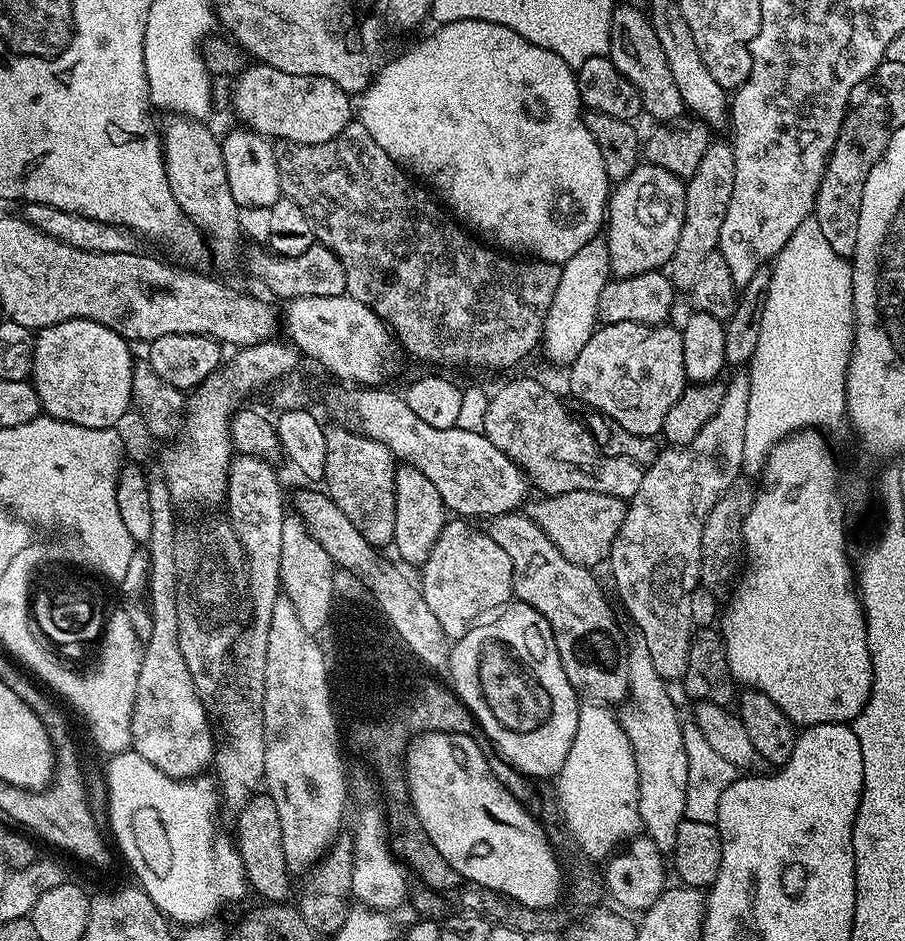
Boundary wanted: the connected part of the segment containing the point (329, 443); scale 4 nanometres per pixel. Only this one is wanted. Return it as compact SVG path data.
M332 422L332 425L329 423L325 427L324 437L326 438L326 470L324 471L322 484L326 489L327 496L337 504L338 508L342 510L342 513L346 514L350 522L358 528L358 533L366 538L366 542L375 546L381 546L381 544L386 544L386 546L391 545L394 538L394 510L396 509L394 506L394 478L396 477L396 469L398 467L396 457L393 456L389 448L382 446L382 442L374 442L374 438L366 438L361 432L354 432L351 428L339 422Z

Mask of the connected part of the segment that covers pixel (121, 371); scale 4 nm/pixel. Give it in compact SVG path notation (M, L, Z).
M67 320L66 322L58 322L49 328L39 329L35 333L34 339L34 354L32 355L32 374L30 377L31 384L36 387L36 393L40 399L41 409L47 415L53 416L55 420L62 422L74 422L78 426L90 426L91 428L115 428L123 415L129 412L133 407L133 392L132 392L132 376L134 369L134 357L130 349L129 341L125 340L114 330L110 330L110 326L102 326L93 320Z

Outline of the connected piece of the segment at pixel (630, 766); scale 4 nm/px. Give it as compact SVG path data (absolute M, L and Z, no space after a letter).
M581 703L570 754L566 754L566 762L562 762L562 770L554 783L563 813L563 827L576 839L589 861L611 857L641 831L640 811L636 809L638 766L634 762L634 750L617 713L609 705Z

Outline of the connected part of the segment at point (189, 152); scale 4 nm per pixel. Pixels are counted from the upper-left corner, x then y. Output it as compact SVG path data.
M175 114L167 119L162 124L162 155L170 190L180 209L210 241L210 252L212 248L217 262L226 264L236 256L242 210L234 202L234 194L230 194L230 182L226 182L221 141L207 128L207 123Z

